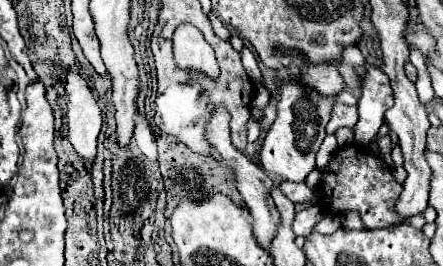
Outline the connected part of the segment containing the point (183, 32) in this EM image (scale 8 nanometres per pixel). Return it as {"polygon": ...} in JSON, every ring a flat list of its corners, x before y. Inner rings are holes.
{"polygon":[[182,23,174,31,174,57,184,69,202,71,208,77,218,77,218,65,214,59,214,49,202,39,202,33,190,25]]}

